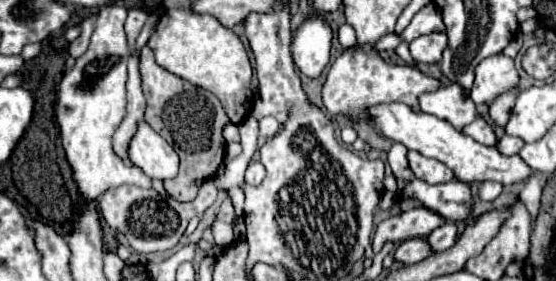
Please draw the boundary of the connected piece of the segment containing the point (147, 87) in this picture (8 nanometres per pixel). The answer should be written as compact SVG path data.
M147 45L141 51L139 69L141 69L141 87L147 99L145 119L161 137L173 143L173 149L181 159L181 169L177 177L163 181L165 191L179 201L193 201L199 193L199 185L215 177L219 165L223 163L225 157L223 127L229 123L229 119L215 95L195 85L189 85L187 81L159 67Z

